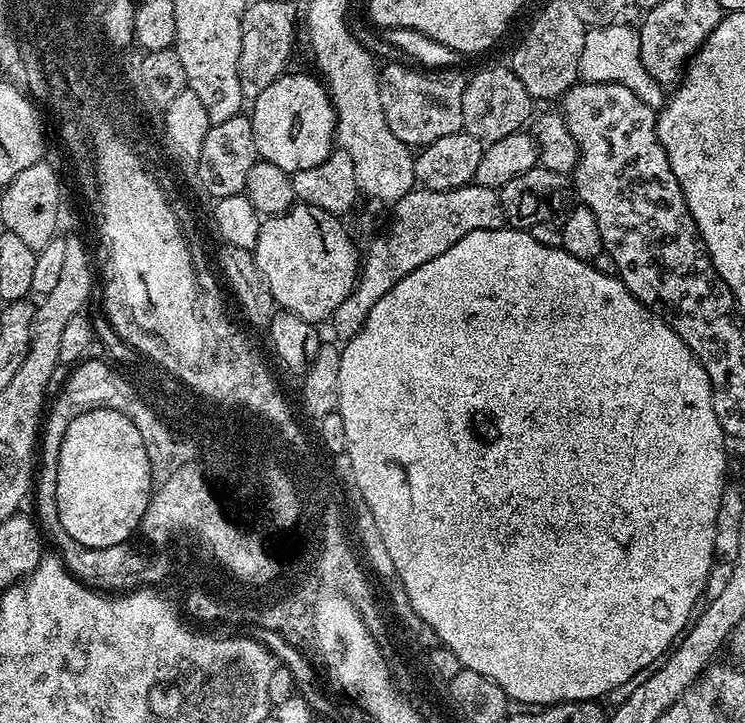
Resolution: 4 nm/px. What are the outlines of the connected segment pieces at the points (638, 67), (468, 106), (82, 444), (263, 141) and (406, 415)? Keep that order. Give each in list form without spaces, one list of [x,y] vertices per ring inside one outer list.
[[[624,23],[607,24],[604,28],[589,28],[585,31],[580,80],[590,84],[621,84],[634,94],[638,94],[638,98],[642,98],[646,106],[658,110],[663,107],[666,94],[660,90],[661,85],[657,80],[648,75],[646,66],[642,62],[639,31],[633,25],[631,28]]]
[[[511,67],[484,68],[473,74],[464,84],[462,94],[463,131],[469,132],[485,145],[498,142],[521,131],[534,115],[534,101]]]
[[[111,406],[92,408],[70,422],[58,458],[58,518],[82,546],[128,544],[143,522],[151,494],[151,466],[142,434],[128,416]]]
[[[291,72],[277,76],[250,104],[257,157],[282,166],[290,174],[310,170],[310,166],[318,166],[318,162],[325,160],[334,150],[332,135],[335,137],[338,132],[336,110],[327,87],[315,75]]]
[[[510,226],[474,230],[472,233],[466,233],[460,241],[454,242],[445,253],[439,254],[428,263],[418,266],[412,273],[406,274],[384,297],[374,303],[374,308],[370,310],[360,335],[343,345],[338,378],[340,379],[338,411],[346,432],[344,446],[348,463],[353,468],[353,478],[364,491],[365,498],[372,500],[370,520],[371,523],[376,523],[375,535],[379,543],[389,551],[399,587],[406,590],[416,613],[434,629],[437,641],[443,647],[450,649],[460,659],[463,667],[478,670],[478,674],[486,674],[490,682],[498,682],[498,686],[502,686],[502,690],[508,695],[509,701],[516,703],[517,700],[520,706],[551,706],[577,700],[595,701],[600,698],[596,696],[604,696],[607,692],[622,687],[627,680],[635,681],[641,675],[642,668],[651,669],[679,641],[694,616],[694,612],[688,608],[701,603],[700,595],[708,584],[708,575],[712,572],[712,560],[714,561],[716,556],[714,546],[714,534],[718,522],[716,511],[720,509],[726,487],[726,481],[720,472],[728,468],[727,458],[720,456],[724,452],[726,437],[718,422],[718,414],[714,414],[712,383],[706,370],[696,359],[690,346],[686,346],[686,342],[682,342],[682,338],[674,334],[674,330],[662,317],[657,316],[638,298],[634,298],[619,276],[602,274],[592,262],[574,258],[559,246],[547,248],[542,241],[535,240],[530,233],[519,232],[518,229]]]

